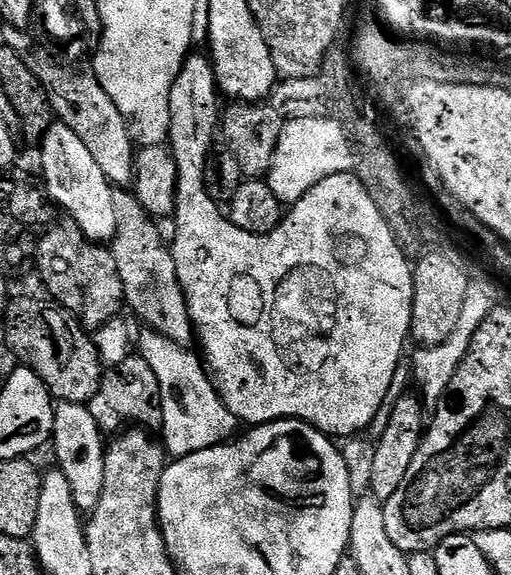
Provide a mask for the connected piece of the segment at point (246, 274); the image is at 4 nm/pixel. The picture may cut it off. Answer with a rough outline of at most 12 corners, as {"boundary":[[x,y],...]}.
{"boundary":[[221,91],[169,96],[171,255],[248,427],[385,404],[415,272],[354,173],[268,234],[207,194]]}

